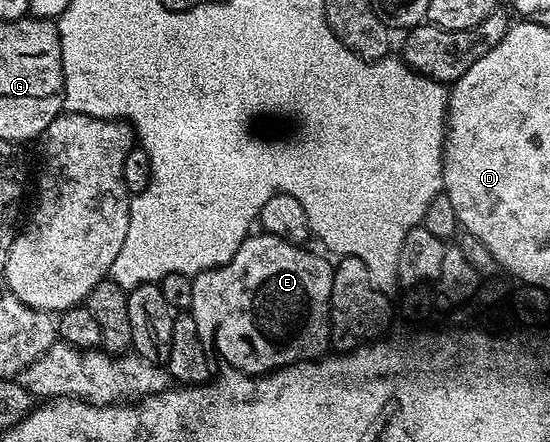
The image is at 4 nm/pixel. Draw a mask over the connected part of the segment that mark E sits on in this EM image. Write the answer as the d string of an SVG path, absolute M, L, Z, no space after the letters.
M265 231L255 232L218 269L196 274L192 279L189 312L196 319L200 339L209 343L227 361L231 370L251 375L272 373L286 365L321 358L330 340L330 292L334 265L318 253L309 253L301 244L285 241Z

